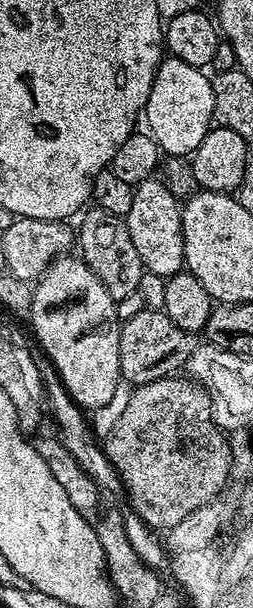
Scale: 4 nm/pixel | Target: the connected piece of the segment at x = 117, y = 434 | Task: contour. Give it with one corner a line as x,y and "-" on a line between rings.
181,374
163,376
134,387
128,398
119,422
103,442
103,449
122,480
124,495
129,498
128,507
150,528
168,530
193,510
212,505
214,498
230,483
229,471
233,468
231,440
213,420
207,390
192,378

